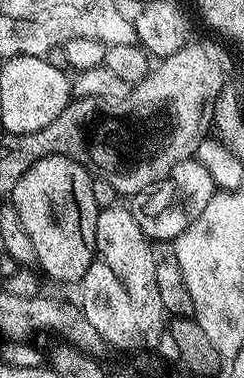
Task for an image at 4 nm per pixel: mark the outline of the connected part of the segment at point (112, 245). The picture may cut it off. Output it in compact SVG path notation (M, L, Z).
M118 204L98 211L96 218L97 252L79 284L79 289L81 289L79 305L87 320L114 349L152 351L157 348L167 328L167 315L160 299L159 288L156 287L155 250L152 244L151 246L149 244L150 237L138 224L136 213L123 206L123 204Z

